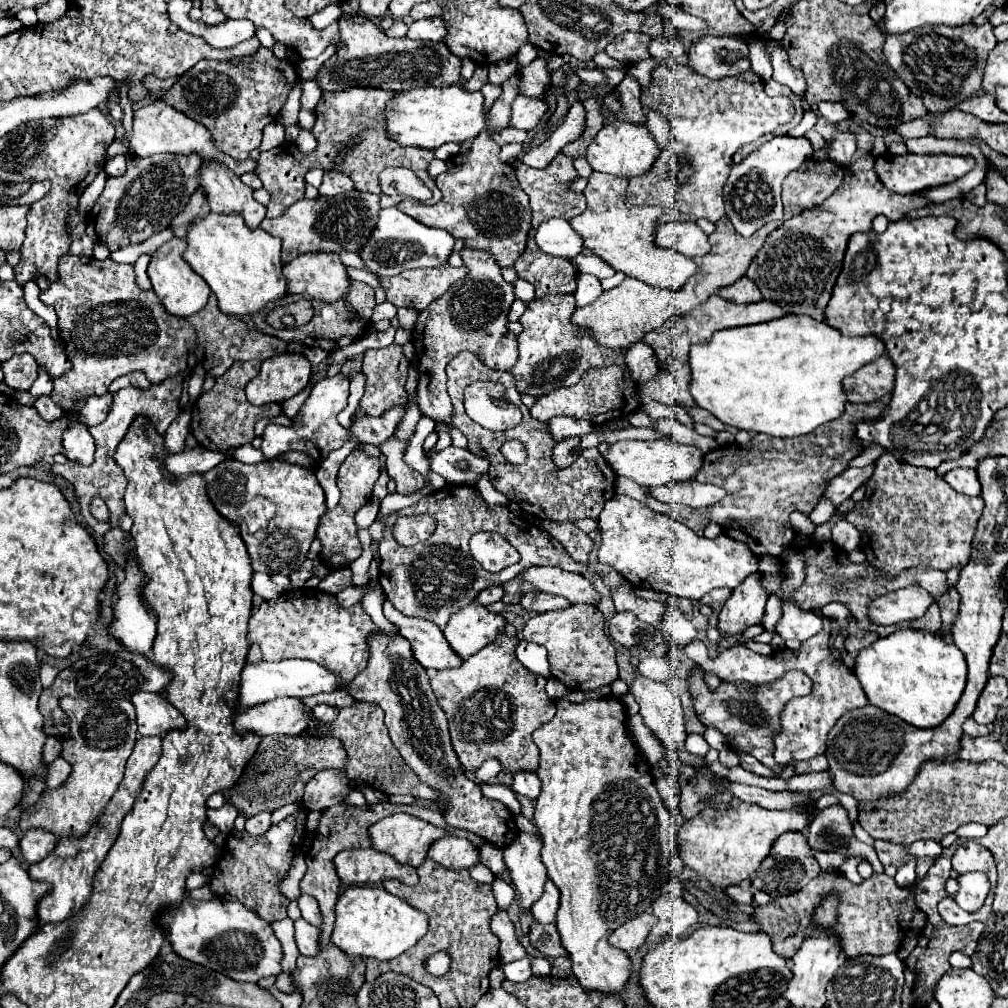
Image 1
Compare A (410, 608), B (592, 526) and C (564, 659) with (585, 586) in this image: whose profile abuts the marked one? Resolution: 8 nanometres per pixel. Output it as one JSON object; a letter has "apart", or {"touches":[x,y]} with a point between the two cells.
{"A":{"touches":[552,566]},"B":"apart","C":{"touches":[584,603]}}

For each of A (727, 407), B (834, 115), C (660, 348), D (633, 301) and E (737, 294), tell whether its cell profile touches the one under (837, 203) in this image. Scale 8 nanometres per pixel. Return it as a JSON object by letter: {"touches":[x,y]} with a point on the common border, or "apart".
{"A":{"touches":[807,315]},"B":"apart","C":{"touches":[776,304]},"D":{"touches":[754,257]},"E":{"touches":[756,286]}}

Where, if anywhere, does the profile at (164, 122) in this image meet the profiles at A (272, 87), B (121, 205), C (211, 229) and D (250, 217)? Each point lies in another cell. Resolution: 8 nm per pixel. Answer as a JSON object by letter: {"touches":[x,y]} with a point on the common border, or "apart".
{"A":{"touches":[206,128]},"B":{"touches":[171,153]},"C":"apart","D":{"touches":[224,164]}}

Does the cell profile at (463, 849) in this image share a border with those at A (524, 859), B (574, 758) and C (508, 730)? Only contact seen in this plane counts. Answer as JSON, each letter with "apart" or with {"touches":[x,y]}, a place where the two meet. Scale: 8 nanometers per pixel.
{"A":"apart","B":"apart","C":"apart"}

